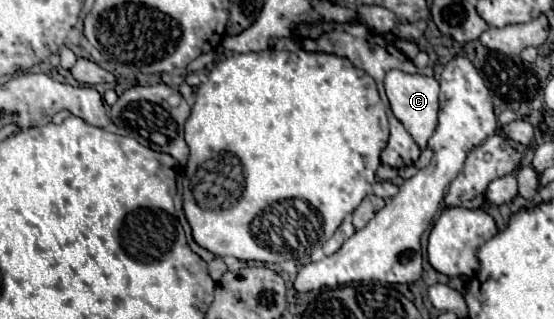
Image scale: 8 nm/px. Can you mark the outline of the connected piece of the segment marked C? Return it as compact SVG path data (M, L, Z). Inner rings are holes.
M389 71L385 77L385 91L393 109L393 115L405 125L405 129L413 135L421 148L419 159L415 162L418 169L430 164L433 151L427 147L427 141L437 129L437 113L439 113L439 83L435 77L423 75L405 75L403 71Z

